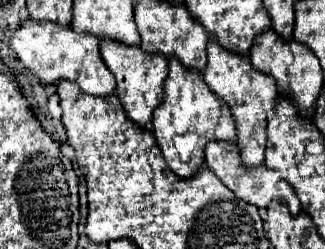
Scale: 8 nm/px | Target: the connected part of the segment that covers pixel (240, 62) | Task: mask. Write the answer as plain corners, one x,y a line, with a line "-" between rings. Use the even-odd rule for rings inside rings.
216,40
208,42
208,64
204,68
204,80
208,88
230,104
230,110
236,120
238,144
242,148
242,160
248,168
256,168
264,162
266,148
266,118
276,106
276,80
272,76
264,76
256,72
248,60
248,56
232,56
232,52
224,52

